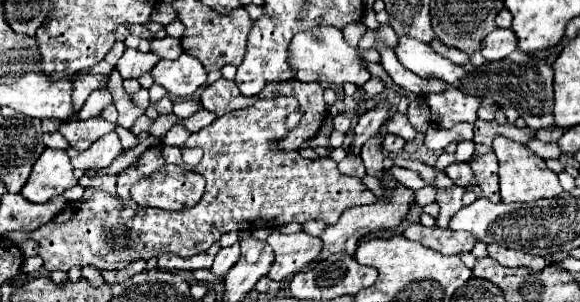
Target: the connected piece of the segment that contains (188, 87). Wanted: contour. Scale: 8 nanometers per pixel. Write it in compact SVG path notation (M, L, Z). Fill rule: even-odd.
M181 54L177 60L159 60L153 68L153 80L175 98L189 98L205 84L207 72L199 60Z

